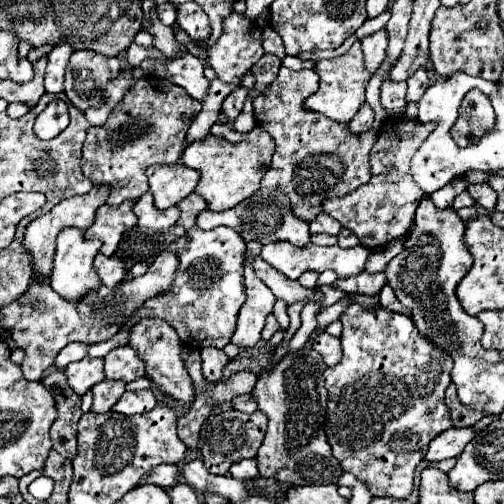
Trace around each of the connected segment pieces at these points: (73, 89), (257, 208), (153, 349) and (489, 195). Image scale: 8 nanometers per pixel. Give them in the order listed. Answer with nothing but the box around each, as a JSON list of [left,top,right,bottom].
[[64,50,120,112],[196,188,310,246],[130,320,194,404],[468,184,498,210]]

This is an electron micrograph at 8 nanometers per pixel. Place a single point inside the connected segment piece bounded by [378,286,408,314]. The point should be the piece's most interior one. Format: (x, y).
(388, 299)

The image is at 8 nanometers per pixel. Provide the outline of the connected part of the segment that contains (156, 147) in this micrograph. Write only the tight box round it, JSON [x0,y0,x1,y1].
[82,76,202,206]

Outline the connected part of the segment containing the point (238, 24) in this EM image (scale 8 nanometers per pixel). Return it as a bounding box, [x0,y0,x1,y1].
[208,12,264,84]

